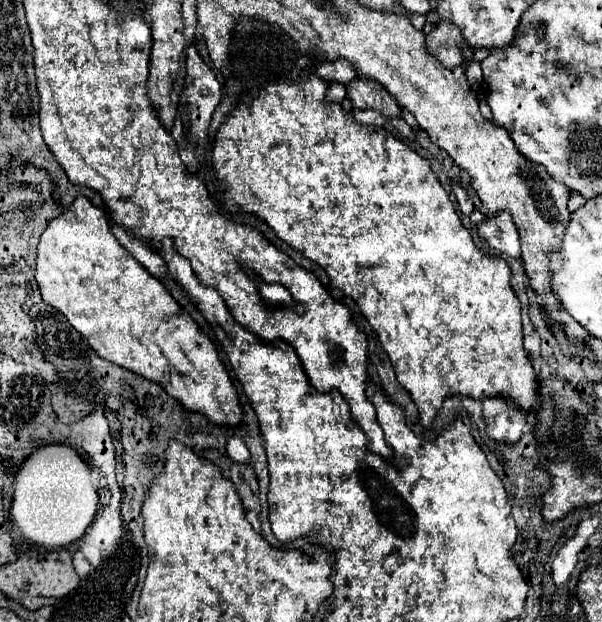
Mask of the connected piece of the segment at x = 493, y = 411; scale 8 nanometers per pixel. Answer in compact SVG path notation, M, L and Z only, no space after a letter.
M500 396L486 398L482 406L484 406L486 430L494 440L506 442L506 444L514 444L520 440L526 426L524 408L516 408L514 404L510 404Z

